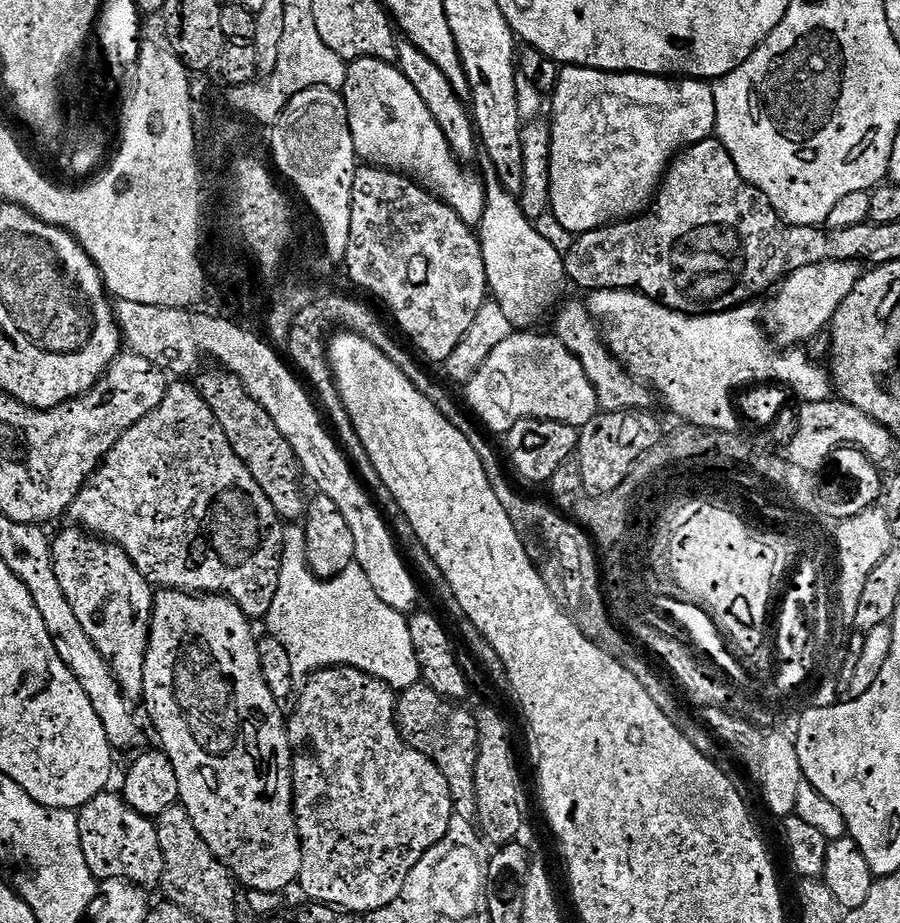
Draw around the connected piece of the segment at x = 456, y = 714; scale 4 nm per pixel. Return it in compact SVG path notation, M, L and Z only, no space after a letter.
M423 682L403 689L396 701L396 718L404 739L423 756L435 762L448 784L451 780L456 780L452 770L462 770L460 766L466 766L464 754L476 750L476 722L473 713L463 712L460 708L463 707L444 699Z

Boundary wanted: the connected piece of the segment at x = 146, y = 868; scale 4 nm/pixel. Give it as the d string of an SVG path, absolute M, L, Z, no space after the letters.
M112 790L99 792L79 809L75 822L84 865L97 881L120 879L133 886L159 885L164 873L164 859L162 846L158 846L155 823L135 812L117 793L115 796Z

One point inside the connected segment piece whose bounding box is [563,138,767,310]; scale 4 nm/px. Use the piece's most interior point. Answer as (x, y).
(673, 251)

